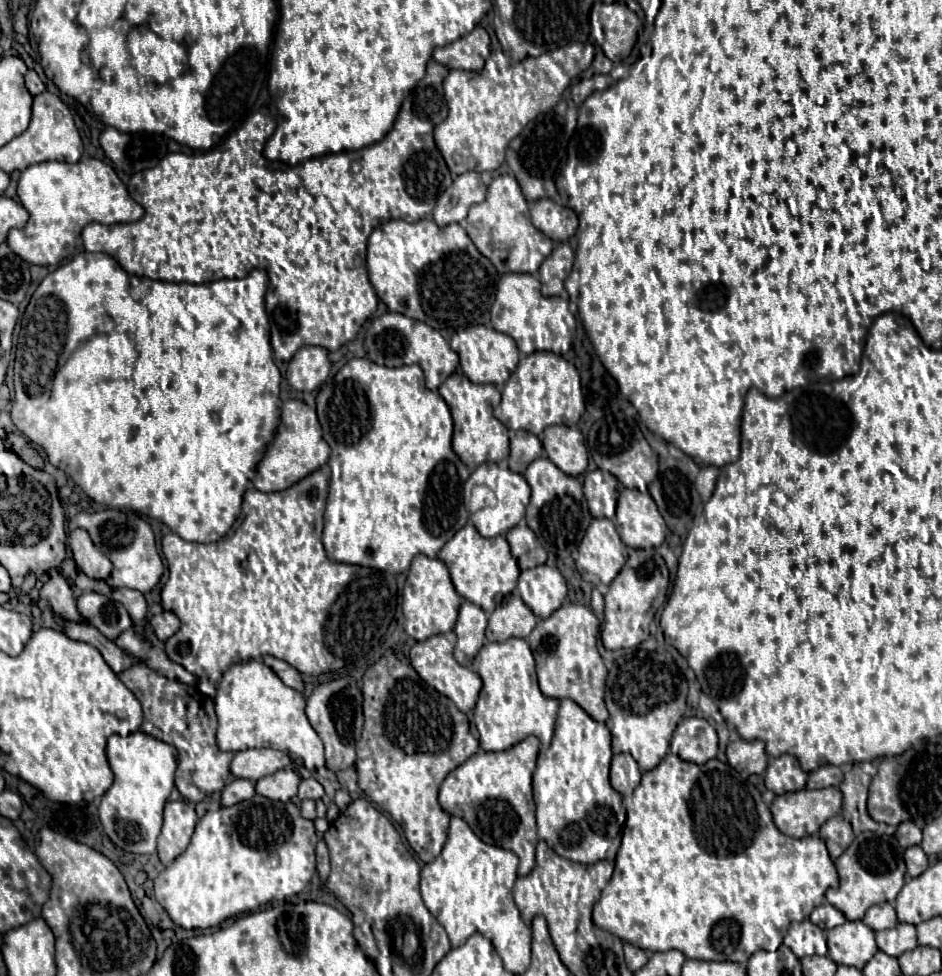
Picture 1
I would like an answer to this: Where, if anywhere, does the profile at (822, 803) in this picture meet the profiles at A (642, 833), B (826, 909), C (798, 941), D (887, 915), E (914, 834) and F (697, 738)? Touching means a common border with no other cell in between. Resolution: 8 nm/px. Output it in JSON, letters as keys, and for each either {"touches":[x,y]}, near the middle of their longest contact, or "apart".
{"A":{"touches":[783,832]},"B":"apart","C":"apart","D":"apart","E":"apart","F":"apart"}

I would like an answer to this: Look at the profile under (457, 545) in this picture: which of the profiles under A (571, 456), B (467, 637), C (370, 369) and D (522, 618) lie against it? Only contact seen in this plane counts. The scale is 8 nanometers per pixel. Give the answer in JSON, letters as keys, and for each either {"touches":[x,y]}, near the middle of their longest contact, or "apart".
{"A":"apart","B":{"touches":[478,605]},"C":{"touches":[452,536]},"D":{"touches":[501,598]}}

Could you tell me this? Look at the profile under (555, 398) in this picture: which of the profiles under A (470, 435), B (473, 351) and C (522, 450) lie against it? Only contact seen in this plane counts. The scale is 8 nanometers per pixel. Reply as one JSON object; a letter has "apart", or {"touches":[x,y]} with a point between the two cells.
{"A":{"touches":[496,416]},"B":{"touches":[513,372]},"C":{"touches":[526,430]}}

